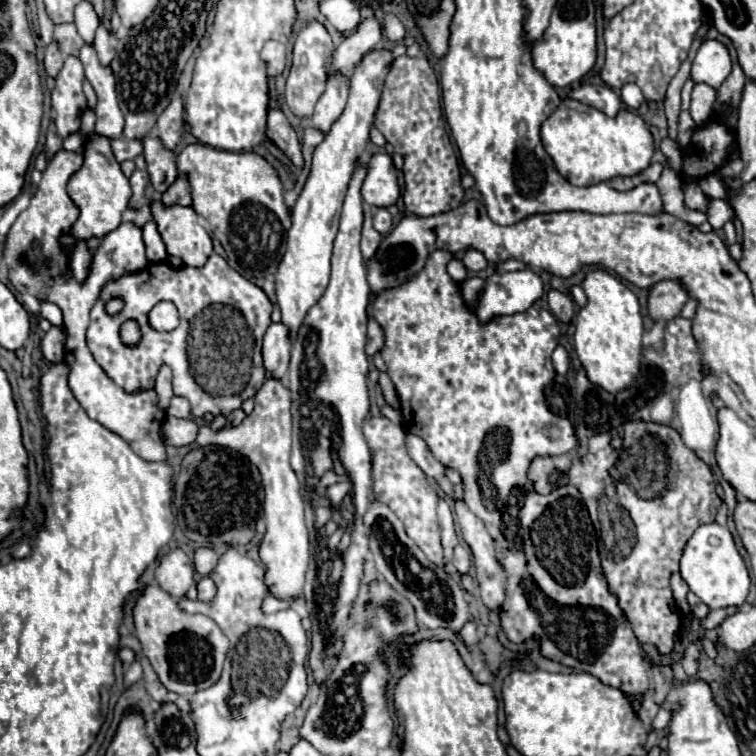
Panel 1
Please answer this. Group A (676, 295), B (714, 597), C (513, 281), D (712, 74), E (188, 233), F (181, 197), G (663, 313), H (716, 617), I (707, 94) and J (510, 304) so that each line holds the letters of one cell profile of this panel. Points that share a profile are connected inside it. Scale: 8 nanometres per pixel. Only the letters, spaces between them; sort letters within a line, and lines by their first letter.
A G
B
C J
D
E
F
H
I

